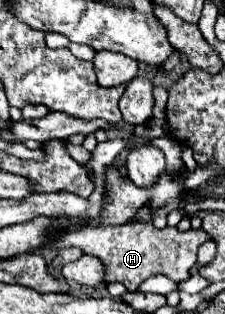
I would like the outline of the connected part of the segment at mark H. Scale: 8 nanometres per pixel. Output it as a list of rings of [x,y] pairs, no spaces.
[[[133,221],[127,225],[117,227],[95,227],[95,229],[79,229],[73,233],[63,233],[53,241],[53,247],[79,247],[87,255],[93,255],[101,259],[105,265],[105,279],[107,281],[119,281],[127,287],[127,291],[139,291],[141,283],[151,275],[165,275],[173,279],[175,283],[189,279],[189,269],[197,261],[197,249],[201,243],[209,241],[209,233],[203,229],[189,229],[179,233],[177,227],[165,227],[155,229],[151,223]]]

